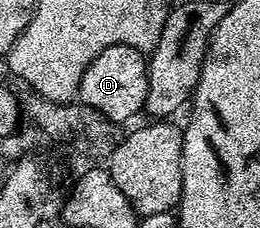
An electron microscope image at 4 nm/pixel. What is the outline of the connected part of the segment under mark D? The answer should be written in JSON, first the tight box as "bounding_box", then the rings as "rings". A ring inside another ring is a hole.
{"bounding_box":[78,44,148,122],"rings":[[[114,44],[97,58],[85,70],[79,83],[78,99],[99,111],[105,119],[114,122],[131,120],[138,112],[144,111],[143,103],[147,97],[147,61],[148,57],[133,46]]]}

